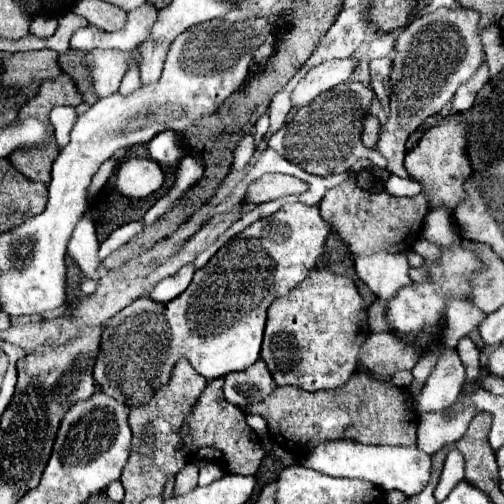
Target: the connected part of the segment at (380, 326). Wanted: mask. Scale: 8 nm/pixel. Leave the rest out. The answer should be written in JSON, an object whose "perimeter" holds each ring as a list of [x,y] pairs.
{"perimeter":[[[376,300],[370,308],[368,308],[368,324],[370,324],[370,332],[388,332],[388,324],[384,320],[386,314],[386,302]]]}

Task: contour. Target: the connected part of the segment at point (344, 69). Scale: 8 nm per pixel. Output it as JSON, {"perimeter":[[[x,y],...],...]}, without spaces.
{"perimeter":[[[344,58],[344,60],[328,60],[322,62],[320,66],[312,68],[302,82],[296,86],[296,90],[292,92],[292,104],[296,108],[310,104],[316,96],[320,96],[322,92],[334,88],[336,84],[342,84],[350,78],[350,74],[354,72],[354,68],[358,66],[356,58]]]}

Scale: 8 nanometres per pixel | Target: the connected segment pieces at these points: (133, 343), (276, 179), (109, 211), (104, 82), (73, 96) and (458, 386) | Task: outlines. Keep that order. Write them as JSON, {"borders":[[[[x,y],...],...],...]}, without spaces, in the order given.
{"borders":[[[[302,202],[284,204],[270,218],[254,222],[238,236],[228,240],[206,266],[196,270],[192,284],[176,300],[166,304],[154,302],[148,296],[134,300],[104,324],[100,352],[94,366],[96,384],[104,394],[116,398],[128,408],[138,408],[148,404],[156,390],[168,384],[174,364],[182,358],[186,358],[192,368],[206,380],[216,380],[230,372],[248,368],[260,356],[268,306],[276,298],[286,296],[316,268],[316,262],[324,252],[328,232],[330,228],[322,220],[318,206],[306,206]]],[[[264,174],[260,180],[256,180],[246,196],[244,202],[248,204],[262,204],[262,202],[270,202],[288,194],[302,194],[308,190],[308,184],[304,184],[302,180],[288,176],[288,174]]],[[[106,186],[92,202],[94,208],[100,210],[100,218],[96,220],[96,234],[102,242],[114,228],[128,224],[132,220],[142,220],[146,210],[158,200],[158,196],[150,198],[128,198],[116,192],[116,188]]],[[[92,50],[86,56],[98,98],[118,92],[122,76],[128,70],[128,52],[124,50]]],[[[68,74],[58,76],[52,82],[46,82],[40,90],[40,100],[32,100],[30,106],[24,110],[28,112],[26,116],[36,116],[42,120],[46,126],[52,126],[48,120],[48,114],[54,106],[78,106],[82,104],[82,94],[78,92],[74,80]]],[[[446,350],[444,356],[438,360],[436,368],[432,370],[426,386],[414,398],[414,410],[420,414],[430,410],[444,412],[456,402],[464,384],[466,368],[460,356],[456,354],[456,350]]]]}

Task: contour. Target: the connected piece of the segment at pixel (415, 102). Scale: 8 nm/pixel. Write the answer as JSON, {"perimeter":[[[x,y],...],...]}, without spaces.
{"perimeter":[[[438,8],[432,14],[424,14],[410,22],[396,40],[396,58],[390,74],[392,98],[390,116],[382,126],[376,150],[386,156],[388,172],[400,178],[410,178],[404,168],[406,140],[422,124],[424,118],[438,114],[456,94],[456,90],[468,82],[484,62],[484,46],[478,34],[480,14],[468,8]]]}

